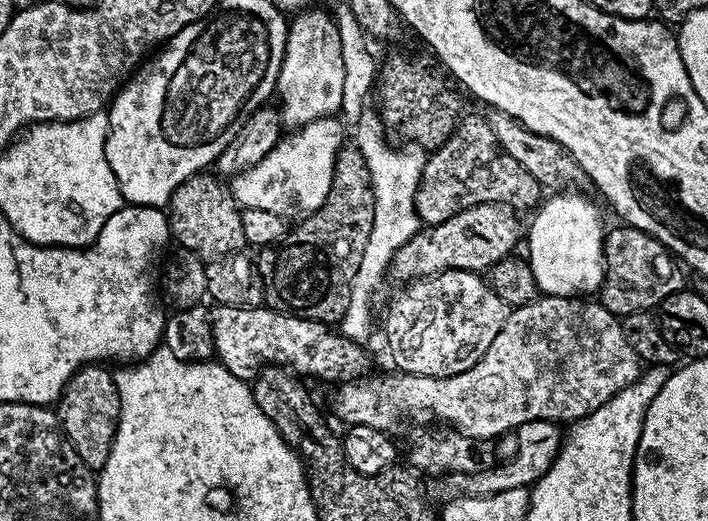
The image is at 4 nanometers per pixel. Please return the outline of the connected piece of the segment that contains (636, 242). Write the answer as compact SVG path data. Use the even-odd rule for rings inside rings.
M631 226L619 227L609 227L604 234L604 283L598 293L599 303L617 318L659 309L670 293L685 287L681 265L661 240Z

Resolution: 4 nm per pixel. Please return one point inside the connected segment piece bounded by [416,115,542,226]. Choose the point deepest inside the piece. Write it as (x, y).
(470, 168)

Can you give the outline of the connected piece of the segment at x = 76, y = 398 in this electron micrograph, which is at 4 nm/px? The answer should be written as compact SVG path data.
M100 362L85 364L79 368L66 382L64 393L60 395L54 408L64 437L70 442L70 446L74 446L78 458L82 458L82 462L86 462L86 466L93 470L106 466L106 458L110 458L120 417L120 395L116 377L104 368L107 367Z

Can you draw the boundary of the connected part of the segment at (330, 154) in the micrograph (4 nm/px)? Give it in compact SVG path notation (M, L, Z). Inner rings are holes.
M325 118L289 131L266 158L237 172L230 180L230 191L241 209L270 210L285 218L303 218L316 212L330 194L336 156L345 143L346 128L339 119Z

